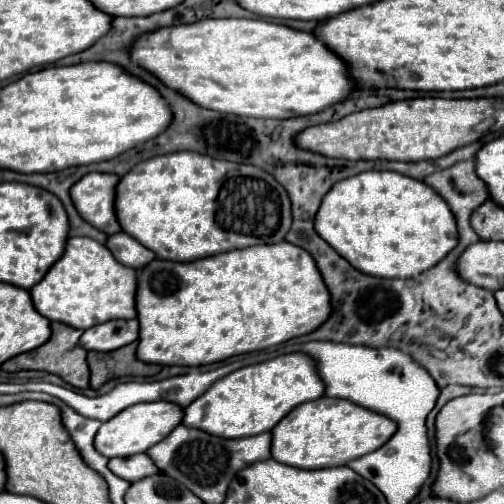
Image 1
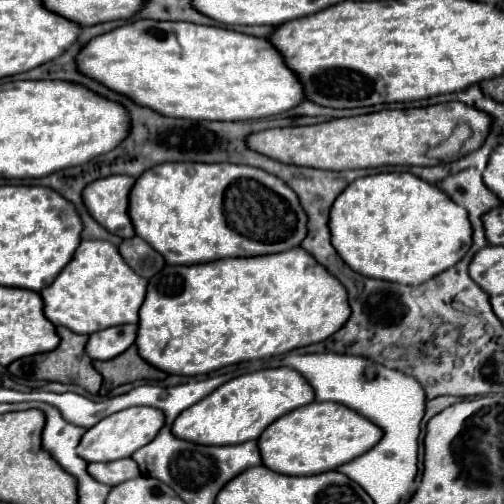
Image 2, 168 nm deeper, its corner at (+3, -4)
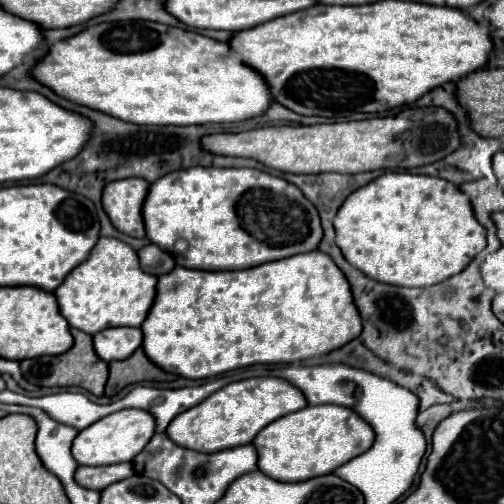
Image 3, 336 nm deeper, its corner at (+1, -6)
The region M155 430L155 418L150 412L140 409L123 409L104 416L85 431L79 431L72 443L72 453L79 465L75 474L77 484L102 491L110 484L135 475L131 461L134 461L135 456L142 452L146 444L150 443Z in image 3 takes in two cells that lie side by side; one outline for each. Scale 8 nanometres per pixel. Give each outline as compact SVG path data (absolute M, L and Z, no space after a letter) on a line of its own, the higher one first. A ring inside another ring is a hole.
M123 409L119 412L104 416L85 431L79 431L74 443L72 453L78 465L106 466L110 464L131 463L135 456L142 452L146 444L154 436L156 423L150 412L140 409Z
M132 463L110 464L106 466L79 465L75 474L75 480L80 486L102 491L110 484L129 479L135 475Z

